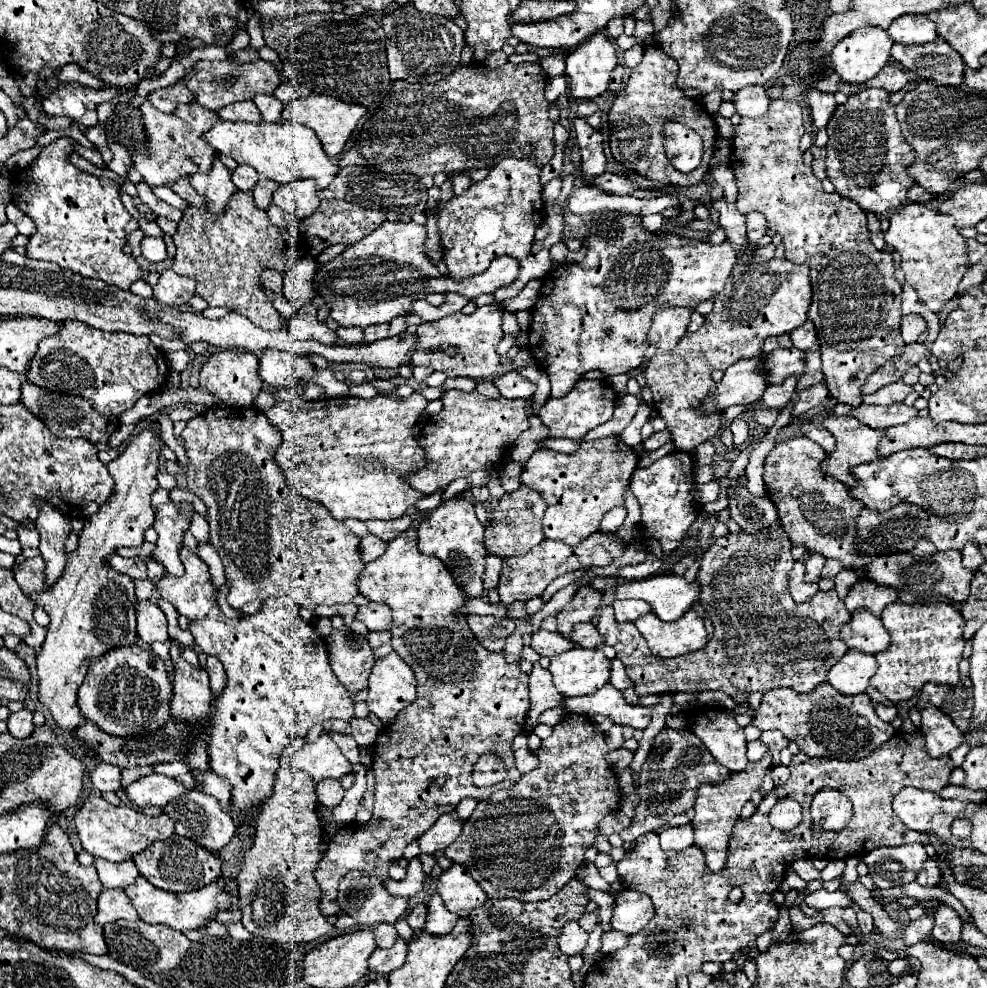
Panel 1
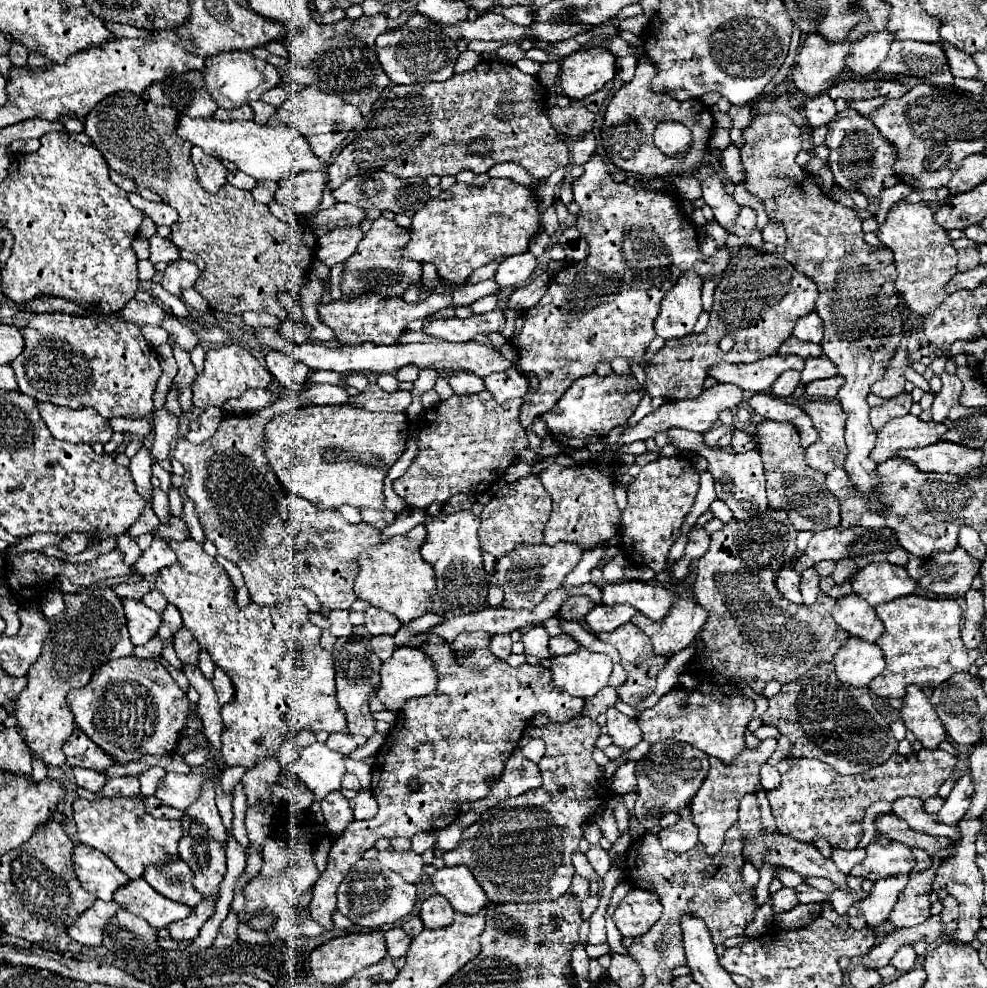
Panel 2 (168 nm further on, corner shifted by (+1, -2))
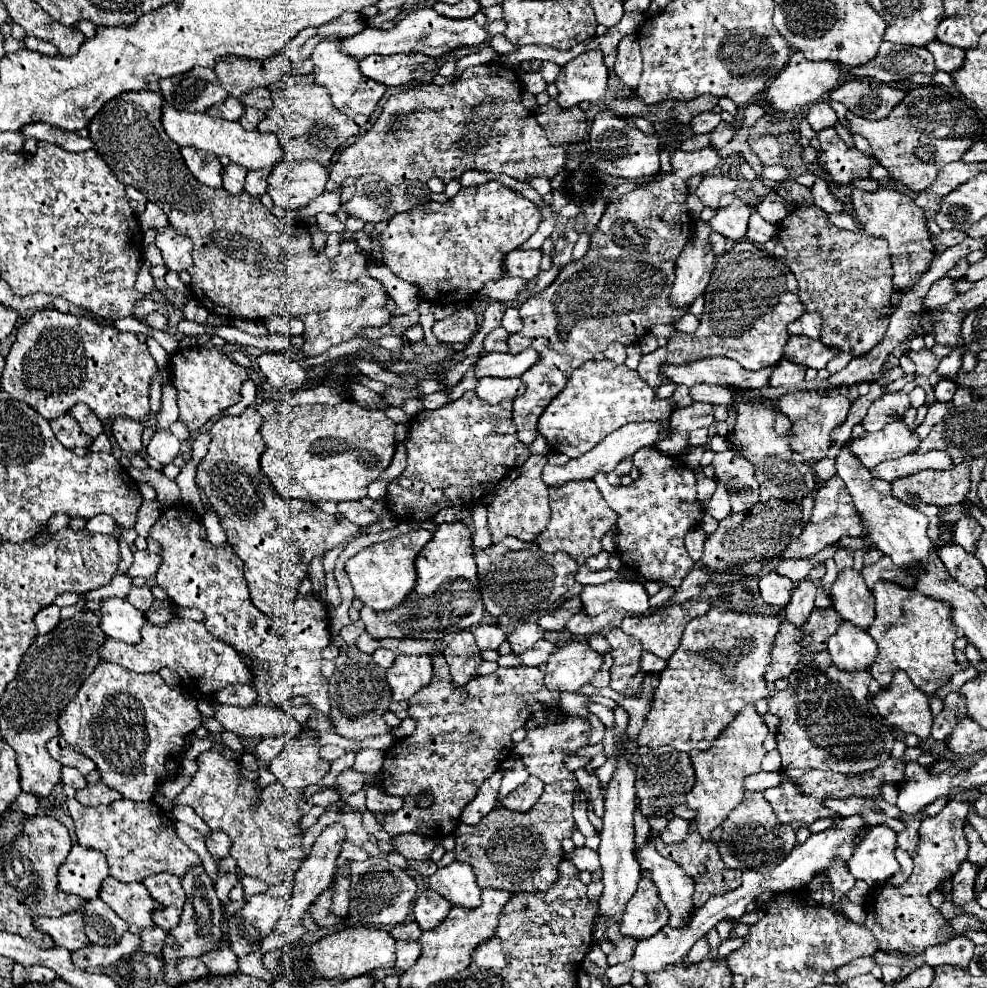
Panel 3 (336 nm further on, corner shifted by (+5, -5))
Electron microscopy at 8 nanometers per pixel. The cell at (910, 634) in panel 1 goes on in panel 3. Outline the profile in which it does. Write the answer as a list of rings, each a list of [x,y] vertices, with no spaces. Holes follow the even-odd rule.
[[[877,581],[873,587],[875,597],[875,621],[869,627],[869,635],[879,647],[879,657],[873,665],[873,679],[881,687],[889,687],[895,671],[907,671],[913,685],[925,695],[935,695],[951,677],[959,671],[953,643],[957,639],[955,625],[951,621],[951,607],[943,601],[921,595],[916,589],[907,591],[897,583]]]

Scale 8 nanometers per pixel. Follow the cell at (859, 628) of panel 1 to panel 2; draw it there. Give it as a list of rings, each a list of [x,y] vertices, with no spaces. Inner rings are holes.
[[[855,592],[837,600],[837,604],[833,608],[833,618],[851,636],[863,638],[867,642],[877,642],[877,638],[885,630],[875,608],[869,606],[865,602],[865,598],[861,598]]]

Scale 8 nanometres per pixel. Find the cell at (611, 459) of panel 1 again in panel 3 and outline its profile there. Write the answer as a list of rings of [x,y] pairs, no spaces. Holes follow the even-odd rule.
[[[569,481],[567,485],[559,485],[559,489],[549,487],[549,507],[551,507],[551,521],[535,543],[545,553],[565,551],[579,565],[583,565],[587,557],[593,557],[601,551],[603,537],[613,529],[617,521],[617,513],[609,509],[609,505],[603,501],[593,481]]]

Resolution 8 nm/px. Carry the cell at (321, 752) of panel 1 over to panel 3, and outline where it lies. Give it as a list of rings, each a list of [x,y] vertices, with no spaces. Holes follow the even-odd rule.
[[[287,747],[283,753],[271,761],[271,773],[285,785],[285,789],[295,791],[313,783],[321,783],[331,771],[331,763],[319,757],[319,747]]]

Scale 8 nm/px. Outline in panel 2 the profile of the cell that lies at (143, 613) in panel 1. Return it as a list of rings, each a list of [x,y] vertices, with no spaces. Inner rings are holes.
[[[123,598],[123,612],[125,612],[131,642],[135,646],[147,644],[151,636],[157,634],[157,628],[161,626],[161,616],[155,610],[147,608],[141,600]]]

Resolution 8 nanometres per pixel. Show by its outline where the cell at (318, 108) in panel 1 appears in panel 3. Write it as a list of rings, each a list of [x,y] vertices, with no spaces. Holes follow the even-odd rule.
[[[301,83],[293,87],[277,87],[271,91],[273,107],[267,111],[267,117],[257,125],[261,133],[277,133],[285,153],[295,161],[313,159],[321,165],[329,165],[335,151],[339,151],[345,141],[357,135],[361,129],[351,117],[339,113],[331,105],[331,97],[325,87],[315,83]]]

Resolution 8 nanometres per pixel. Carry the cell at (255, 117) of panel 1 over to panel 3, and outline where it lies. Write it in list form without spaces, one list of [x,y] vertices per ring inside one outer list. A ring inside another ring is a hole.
[[[227,97],[223,103],[213,105],[211,109],[207,109],[207,115],[211,117],[221,117],[227,121],[239,121],[245,113],[245,105],[233,97]]]

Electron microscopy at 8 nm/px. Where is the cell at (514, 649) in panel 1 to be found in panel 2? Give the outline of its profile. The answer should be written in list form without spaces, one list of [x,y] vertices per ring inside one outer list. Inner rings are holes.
[[[493,634],[489,648],[497,658],[505,660],[511,654],[511,636],[509,634]]]

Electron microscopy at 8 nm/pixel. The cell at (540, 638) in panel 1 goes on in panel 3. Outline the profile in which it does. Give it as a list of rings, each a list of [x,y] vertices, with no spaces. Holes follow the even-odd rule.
[[[523,623],[519,627],[515,627],[509,635],[507,635],[507,641],[511,643],[511,649],[513,653],[521,655],[525,653],[527,649],[531,649],[531,645],[535,645],[539,639],[545,637],[545,631],[537,625],[537,623]]]

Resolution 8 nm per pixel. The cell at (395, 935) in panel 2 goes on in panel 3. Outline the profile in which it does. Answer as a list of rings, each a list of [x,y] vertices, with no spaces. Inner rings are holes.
[[[397,941],[397,961],[395,967],[405,971],[415,965],[415,961],[421,955],[421,947],[417,941]]]

